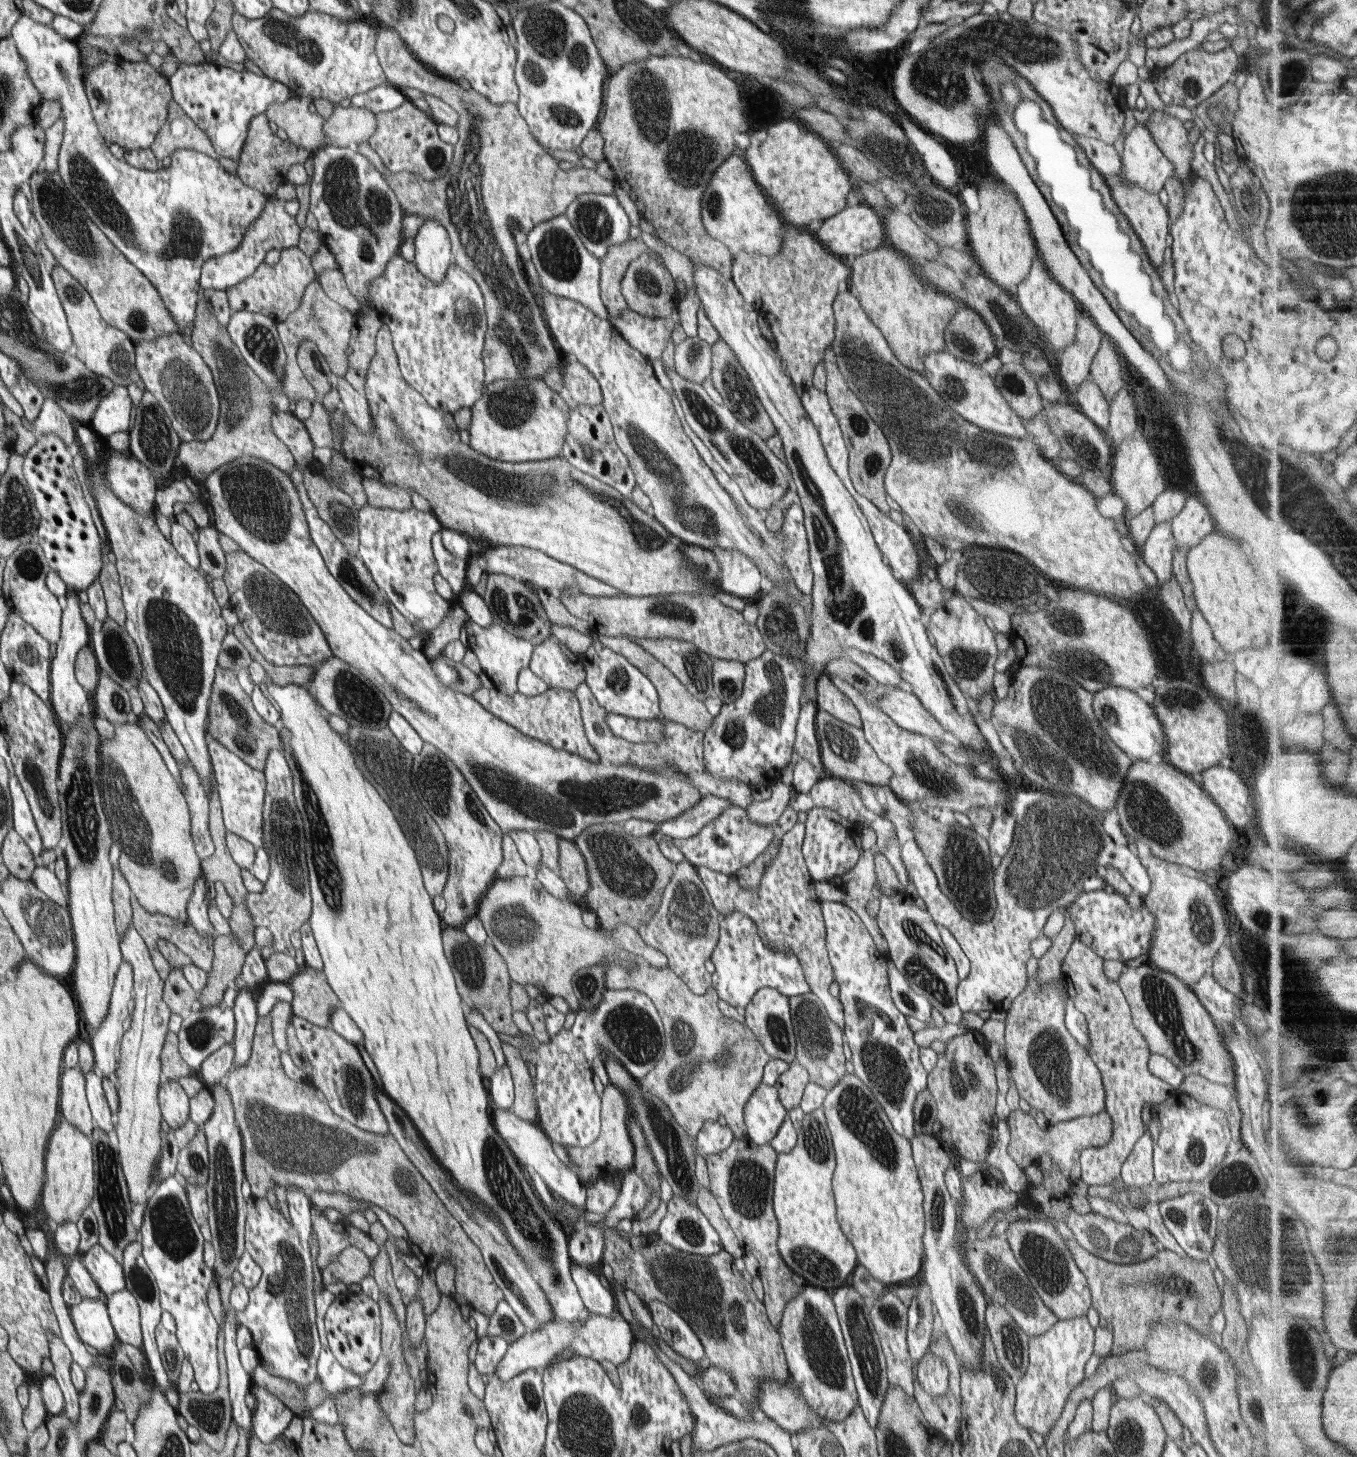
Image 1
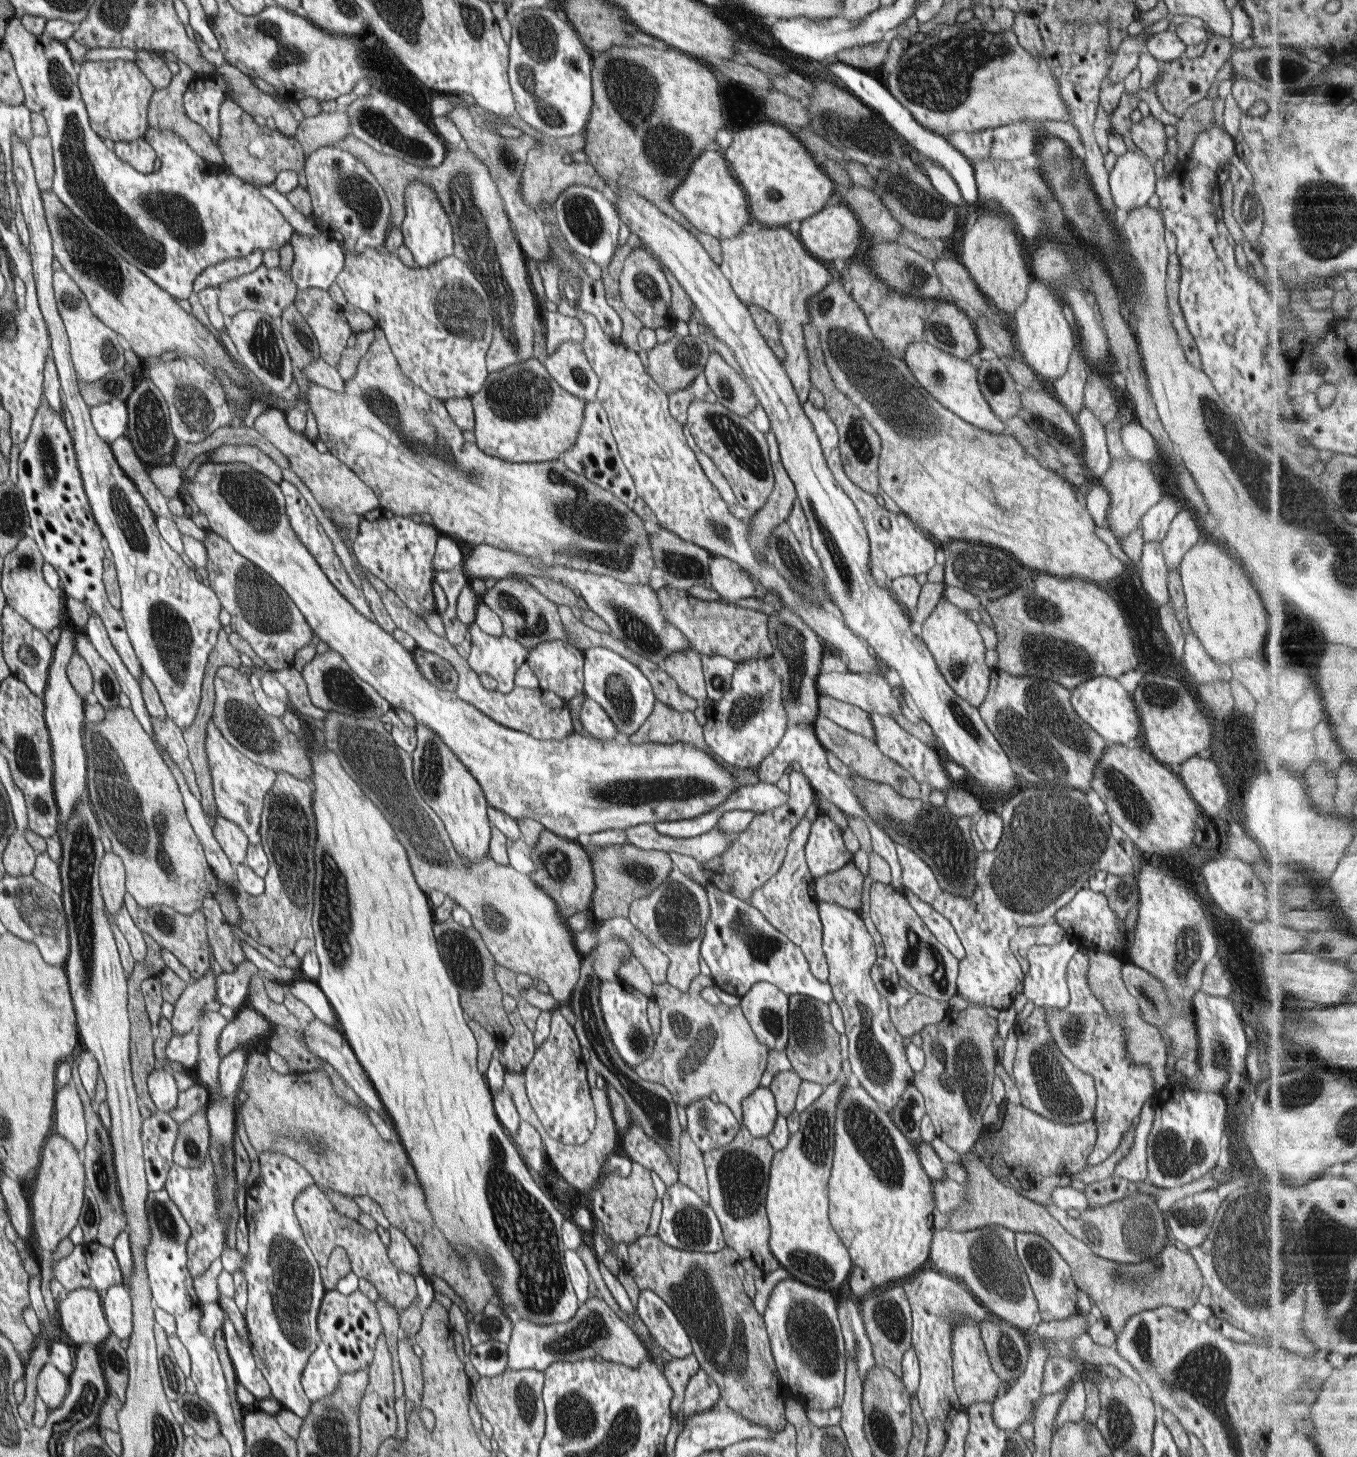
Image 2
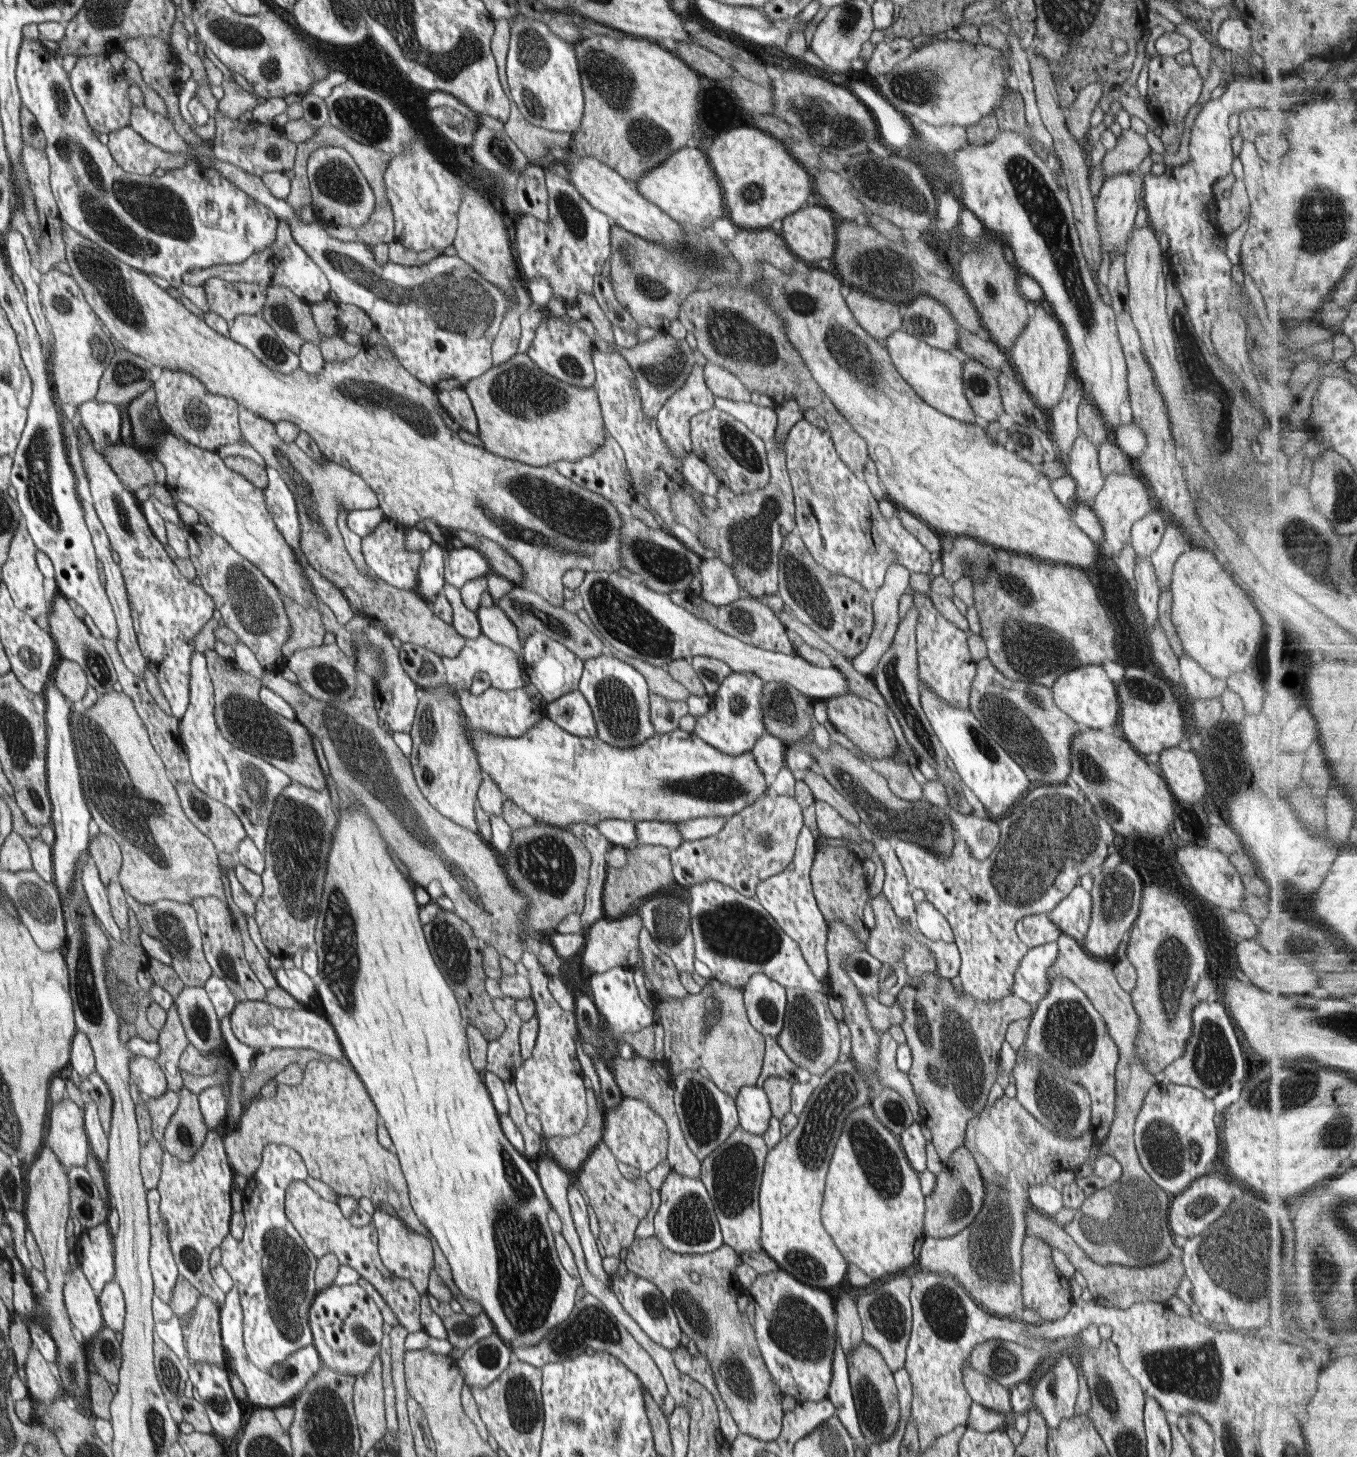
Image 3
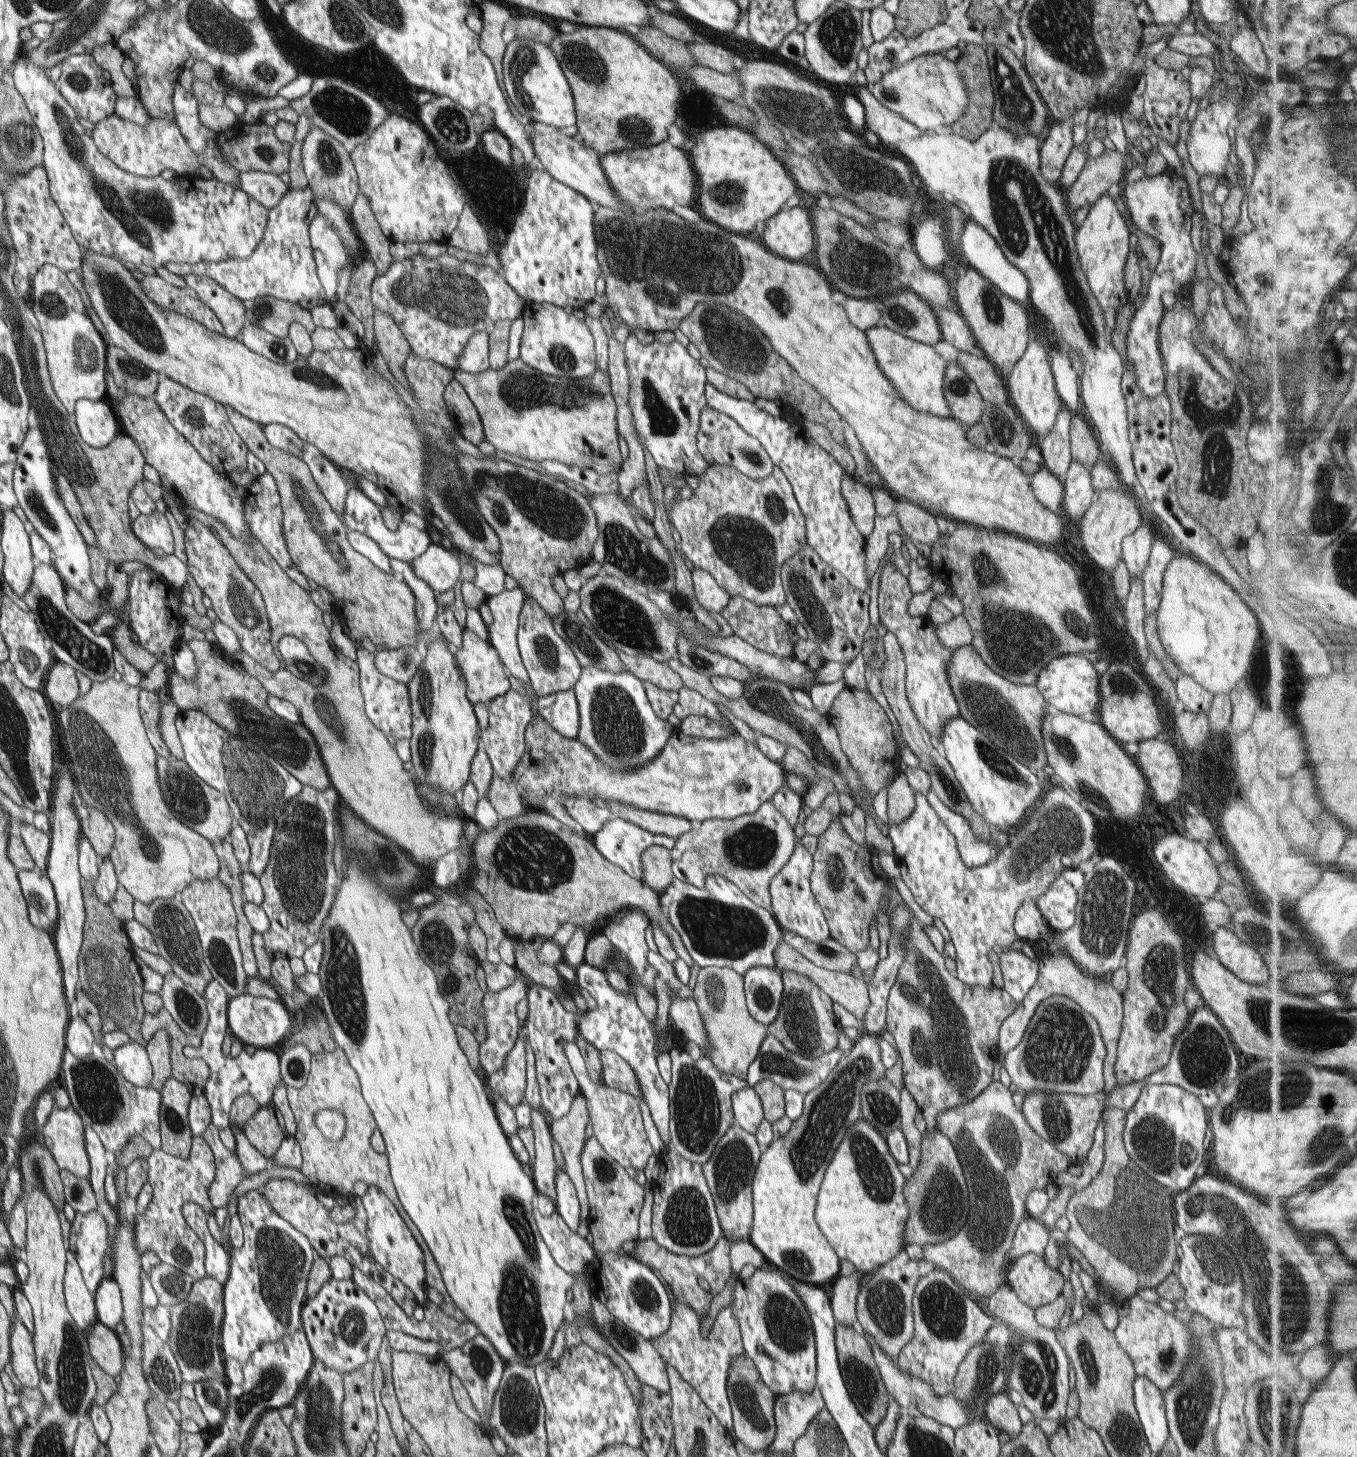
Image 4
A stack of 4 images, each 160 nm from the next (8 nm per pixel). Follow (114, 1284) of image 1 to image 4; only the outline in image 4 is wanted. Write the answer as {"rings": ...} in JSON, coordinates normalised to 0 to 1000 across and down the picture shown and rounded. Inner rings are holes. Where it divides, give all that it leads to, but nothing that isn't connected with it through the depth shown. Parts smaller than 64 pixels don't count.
{"rings":[[[68,830],[65,833],[56,832],[50,847],[50,855],[56,863],[65,885],[69,889],[77,878],[75,864],[80,857],[79,839],[75,833]]]}

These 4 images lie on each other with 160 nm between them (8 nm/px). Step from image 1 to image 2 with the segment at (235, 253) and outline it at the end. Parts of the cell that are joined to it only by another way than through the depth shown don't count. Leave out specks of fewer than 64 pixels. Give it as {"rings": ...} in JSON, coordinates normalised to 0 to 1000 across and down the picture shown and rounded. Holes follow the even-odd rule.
{"rings":[[[189,171],[177,177],[170,177],[161,181],[154,183],[147,188],[143,196],[143,200],[152,198],[160,198],[164,194],[169,194],[179,188],[187,187],[194,181],[194,172]]]}

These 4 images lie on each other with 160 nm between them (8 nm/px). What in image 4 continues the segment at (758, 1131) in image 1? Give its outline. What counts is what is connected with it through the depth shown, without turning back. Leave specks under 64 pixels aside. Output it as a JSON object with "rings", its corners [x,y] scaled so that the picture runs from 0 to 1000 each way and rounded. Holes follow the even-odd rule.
{"rings":[[[550,745],[539,752],[539,757],[541,770],[556,780],[560,771],[564,769],[560,752],[557,751],[554,746]]]}

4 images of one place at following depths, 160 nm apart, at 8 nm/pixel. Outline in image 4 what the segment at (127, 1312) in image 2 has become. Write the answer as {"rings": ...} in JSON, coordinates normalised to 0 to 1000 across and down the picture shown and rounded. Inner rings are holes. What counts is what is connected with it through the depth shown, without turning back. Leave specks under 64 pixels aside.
{"rings":[[[77,877],[69,890],[73,907],[84,912],[91,906],[91,892],[88,881],[83,877]]]}

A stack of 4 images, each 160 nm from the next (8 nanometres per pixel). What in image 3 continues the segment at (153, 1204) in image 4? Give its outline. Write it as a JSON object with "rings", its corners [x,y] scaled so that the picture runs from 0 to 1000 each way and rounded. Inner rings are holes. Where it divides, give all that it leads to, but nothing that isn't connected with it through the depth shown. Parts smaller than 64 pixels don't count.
{"rings":[[[156,776],[152,779],[152,783],[149,789],[143,793],[140,797],[134,797],[126,793],[123,790],[119,793],[119,805],[116,811],[116,817],[119,821],[119,834],[125,840],[125,850],[127,861],[132,870],[132,874],[141,880],[150,889],[157,891],[161,897],[165,896],[166,887],[158,881],[154,870],[155,861],[159,856],[162,856],[164,851],[168,848],[169,843],[169,835],[171,833],[169,826],[169,817],[171,817],[172,804],[168,798],[164,781],[161,777]]]}

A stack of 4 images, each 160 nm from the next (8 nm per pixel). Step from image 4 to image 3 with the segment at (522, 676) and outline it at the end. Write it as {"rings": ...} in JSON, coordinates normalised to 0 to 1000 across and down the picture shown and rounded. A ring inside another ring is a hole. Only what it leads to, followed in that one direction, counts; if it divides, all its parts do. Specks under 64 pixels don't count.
{"rings":[[[363,415],[361,417],[353,417],[351,421],[355,434],[363,441],[379,446],[382,457],[385,459],[385,443],[383,442],[379,428],[366,415]]]}

